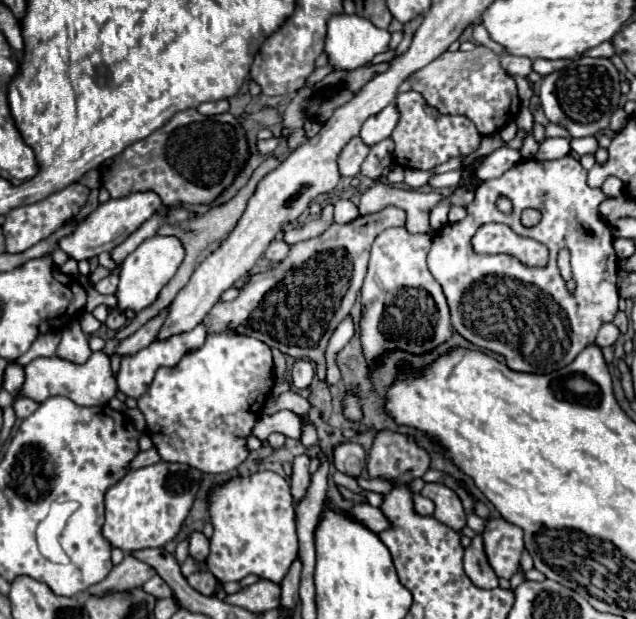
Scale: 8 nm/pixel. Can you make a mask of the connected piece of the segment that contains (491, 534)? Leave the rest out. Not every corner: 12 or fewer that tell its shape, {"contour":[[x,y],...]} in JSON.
{"contour":[[490,518],[482,538],[496,576],[520,570],[522,530]]}

